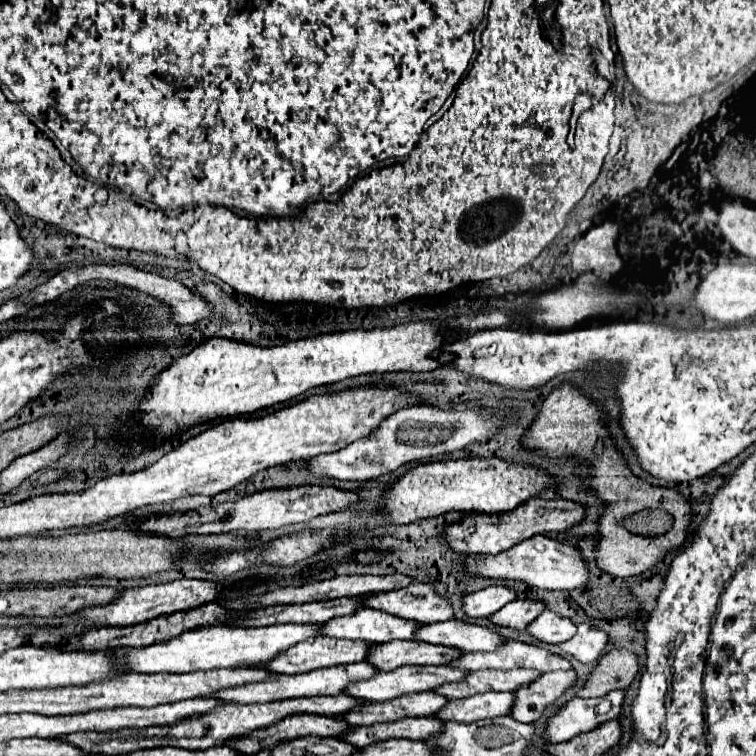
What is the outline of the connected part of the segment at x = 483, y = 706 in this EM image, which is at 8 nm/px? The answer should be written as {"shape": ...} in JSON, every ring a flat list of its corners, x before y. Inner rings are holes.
{"shape":[[480,693,474,697,464,697,464,699,452,699,448,701,436,717,440,721,462,721,462,723,472,723,478,719,494,719,508,715,514,703,514,693]]}

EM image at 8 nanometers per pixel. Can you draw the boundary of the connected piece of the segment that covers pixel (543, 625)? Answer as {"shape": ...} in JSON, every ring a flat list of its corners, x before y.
{"shape":[[544,611,526,627,526,633,540,643,562,643,576,633,576,625,552,611]]}

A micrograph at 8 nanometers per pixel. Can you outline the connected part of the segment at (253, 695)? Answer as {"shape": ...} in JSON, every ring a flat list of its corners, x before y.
{"shape":[[362,661,362,663,352,663,352,665,316,669,316,671,300,673,300,675,278,675,278,677,270,677,270,681,256,681,254,685,244,685,242,689,226,689,226,693,214,693,214,697,220,697,222,701,230,701,230,703,270,703,270,701,282,701,282,699,292,699,292,697,338,695,342,693,346,685,360,681,360,679,370,679,376,673,380,671,374,669,368,661]]}

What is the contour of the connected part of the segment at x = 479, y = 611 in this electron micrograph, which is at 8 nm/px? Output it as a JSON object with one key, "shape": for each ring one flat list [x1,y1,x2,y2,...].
{"shape":[[492,585,492,587,486,587,482,591,468,593,466,597,462,597,462,607,468,617,476,619,476,617,492,615,494,611,502,609,506,603,510,603,514,599,516,599,514,591,510,591,502,585]]}

